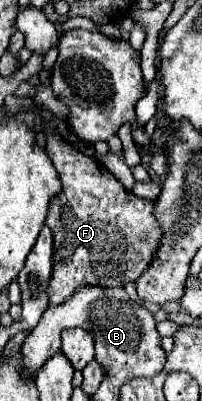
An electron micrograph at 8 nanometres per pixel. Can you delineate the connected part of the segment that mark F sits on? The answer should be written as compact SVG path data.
M59 134L47 136L47 156L51 158L63 186L61 192L51 198L45 222L53 232L53 278L49 280L49 306L67 302L81 286L115 288L135 282L151 266L153 254L161 242L163 230L153 212L155 202L125 190L123 184L99 160L85 156Z

